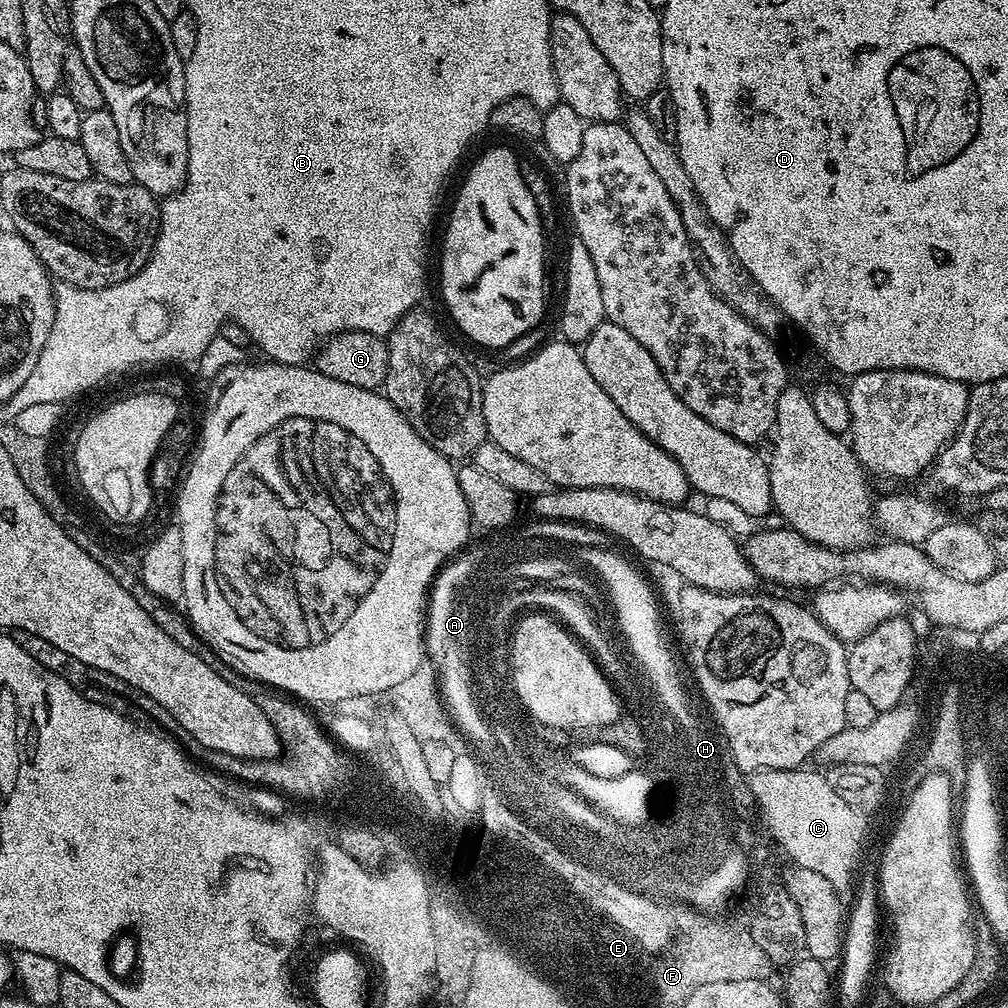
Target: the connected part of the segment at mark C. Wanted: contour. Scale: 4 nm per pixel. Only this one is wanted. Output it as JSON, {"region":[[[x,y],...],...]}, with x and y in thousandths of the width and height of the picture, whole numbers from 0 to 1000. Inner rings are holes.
{"region":[[[756,764],[745,767],[740,774],[752,810],[762,820],[761,827],[774,837],[777,848],[786,852],[799,866],[810,866],[824,875],[835,895],[842,894],[847,887],[849,870],[845,860],[857,833],[857,817],[854,807],[843,800],[833,800],[835,792],[823,780],[816,765],[804,764]],[[798,774],[798,780],[796,780]]]}

